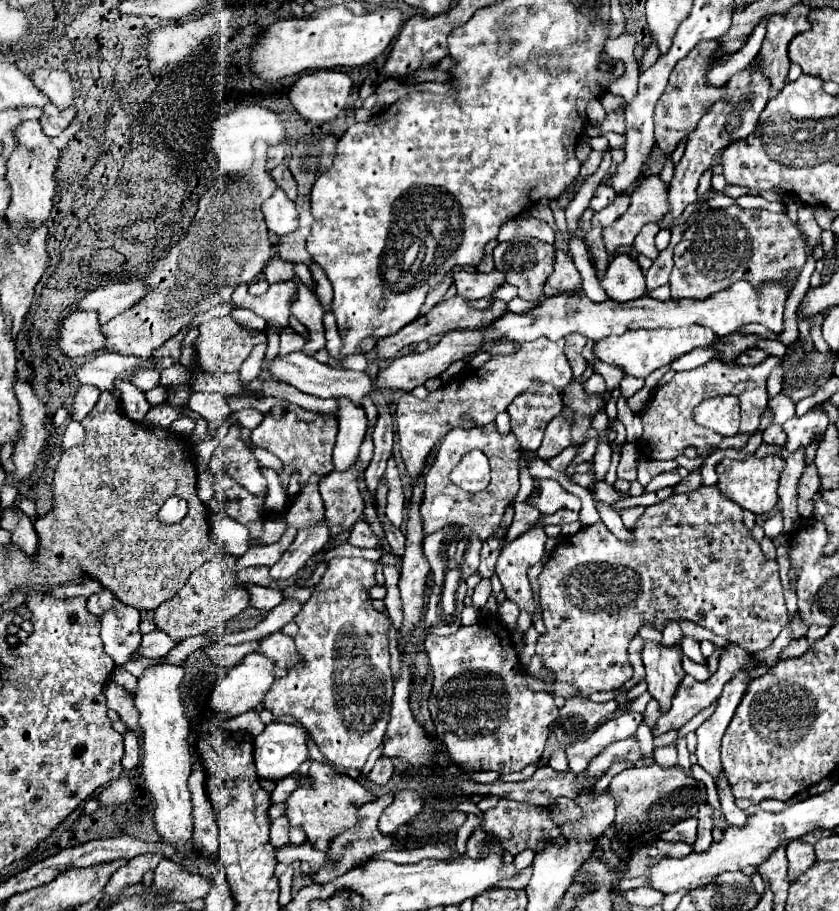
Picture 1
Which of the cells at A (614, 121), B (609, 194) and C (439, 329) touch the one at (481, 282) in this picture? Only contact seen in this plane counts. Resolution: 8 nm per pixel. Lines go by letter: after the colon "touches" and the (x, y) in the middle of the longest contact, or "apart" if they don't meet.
A: apart
B: apart
C: touches (463, 295)

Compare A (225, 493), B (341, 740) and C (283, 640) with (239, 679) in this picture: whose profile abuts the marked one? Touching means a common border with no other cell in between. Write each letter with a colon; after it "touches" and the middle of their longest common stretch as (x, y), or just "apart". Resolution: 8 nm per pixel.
A: apart
B: touches (268, 690)
C: touches (268, 656)

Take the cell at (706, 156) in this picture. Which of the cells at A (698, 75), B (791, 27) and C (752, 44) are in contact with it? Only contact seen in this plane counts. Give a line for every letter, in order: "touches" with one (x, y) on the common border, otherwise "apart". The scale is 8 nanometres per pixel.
A: touches (707, 109)
B: touches (765, 75)
C: touches (739, 71)

